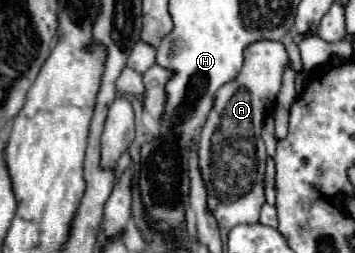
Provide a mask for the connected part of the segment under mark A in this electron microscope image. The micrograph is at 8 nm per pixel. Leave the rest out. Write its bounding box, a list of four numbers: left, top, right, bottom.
[209,41,287,223]

